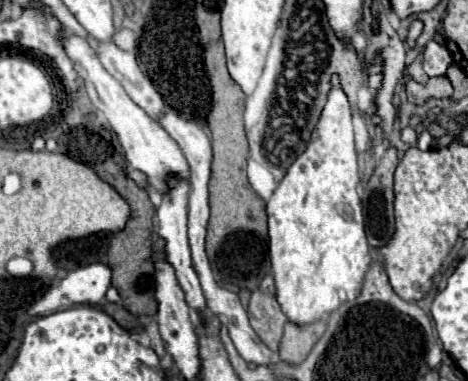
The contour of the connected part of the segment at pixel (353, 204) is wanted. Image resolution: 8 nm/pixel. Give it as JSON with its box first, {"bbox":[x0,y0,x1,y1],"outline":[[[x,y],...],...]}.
{"bbox":[267,74,369,324],"outline":[[[333,74],[327,104],[305,152],[287,168],[267,202],[269,258],[277,300],[291,322],[309,324],[327,318],[341,304],[341,294],[353,300],[361,290],[369,268],[369,246],[357,194],[359,184],[351,104],[339,76]]]}

